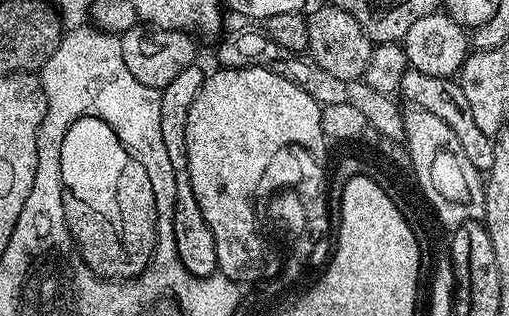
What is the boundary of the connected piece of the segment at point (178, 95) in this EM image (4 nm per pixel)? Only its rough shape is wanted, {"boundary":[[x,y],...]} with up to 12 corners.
{"boundary":[[205,72],[160,91],[161,138],[177,174],[173,240],[191,276],[216,273],[213,230],[187,173],[185,126]]}

